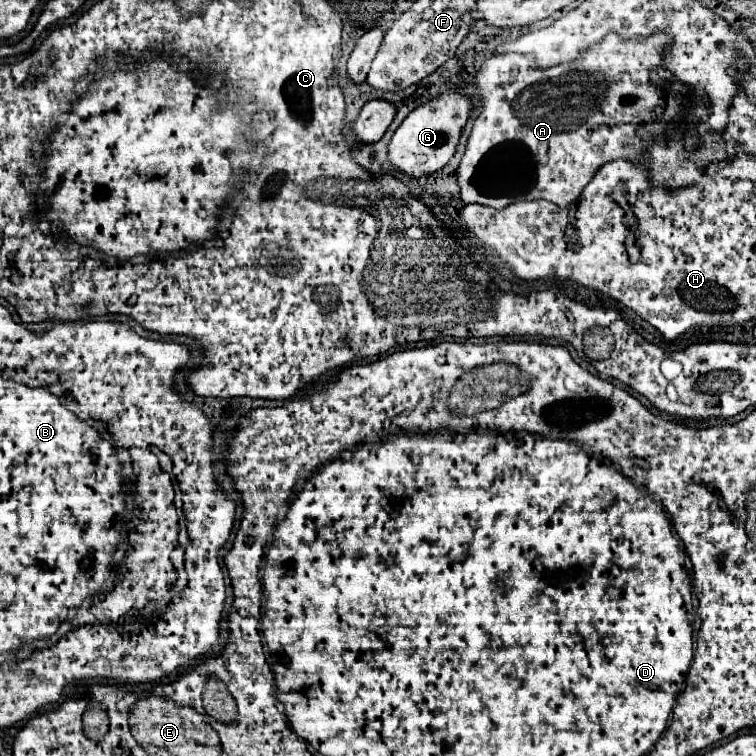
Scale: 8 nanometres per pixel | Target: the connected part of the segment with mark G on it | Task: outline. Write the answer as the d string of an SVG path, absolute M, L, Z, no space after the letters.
M444 92L440 96L436 96L430 104L424 104L420 108L416 108L414 112L410 112L404 122L398 126L398 130L394 132L390 144L388 144L388 160L390 164L418 180L424 182L428 176L432 176L436 170L444 168L448 164L448 160L454 156L458 138L460 138L460 130L468 120L472 102L458 94L458 92Z

